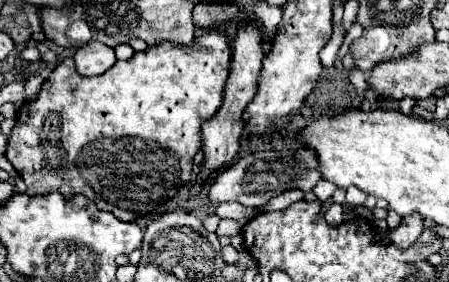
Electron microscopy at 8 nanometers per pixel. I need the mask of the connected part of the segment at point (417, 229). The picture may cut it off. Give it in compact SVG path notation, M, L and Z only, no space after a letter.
M410 213L408 217L402 217L402 221L400 221L400 225L396 229L388 229L386 237L394 245L406 249L420 237L422 229L424 229L424 219L418 213Z

